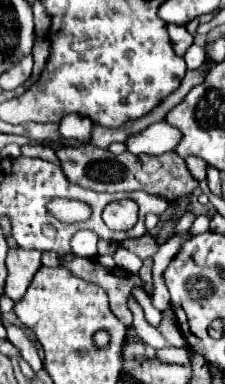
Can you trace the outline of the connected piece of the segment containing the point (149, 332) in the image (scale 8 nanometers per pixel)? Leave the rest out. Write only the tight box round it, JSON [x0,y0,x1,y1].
[129,297,169,349]

